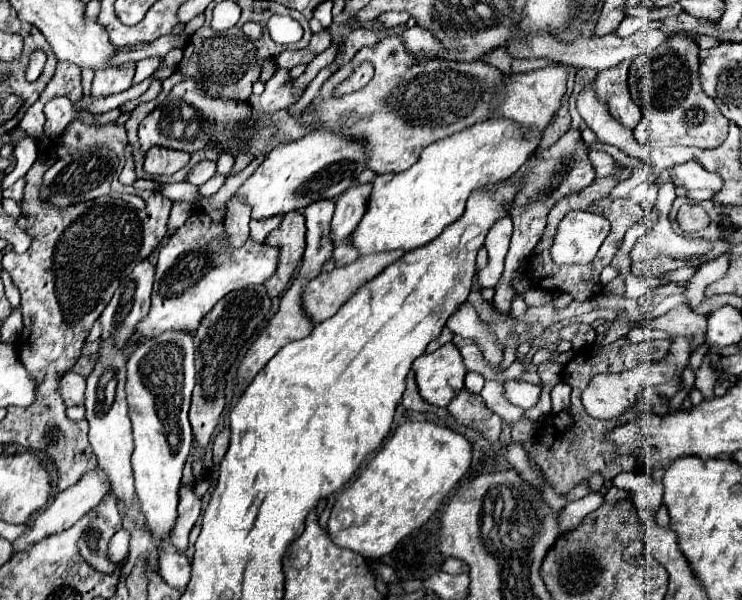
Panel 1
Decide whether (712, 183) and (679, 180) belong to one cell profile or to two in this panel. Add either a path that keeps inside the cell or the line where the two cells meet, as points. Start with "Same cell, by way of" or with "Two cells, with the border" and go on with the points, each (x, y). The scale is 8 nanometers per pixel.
Same cell, by way of (696, 181)

